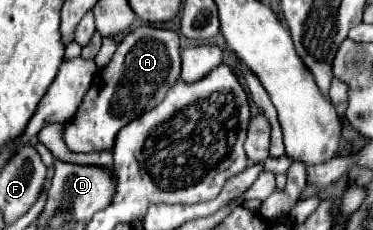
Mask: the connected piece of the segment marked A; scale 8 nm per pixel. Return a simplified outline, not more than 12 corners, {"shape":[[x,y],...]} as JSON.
{"shape":[[140,25],[64,123],[74,153],[112,149],[180,77],[180,39]]}

